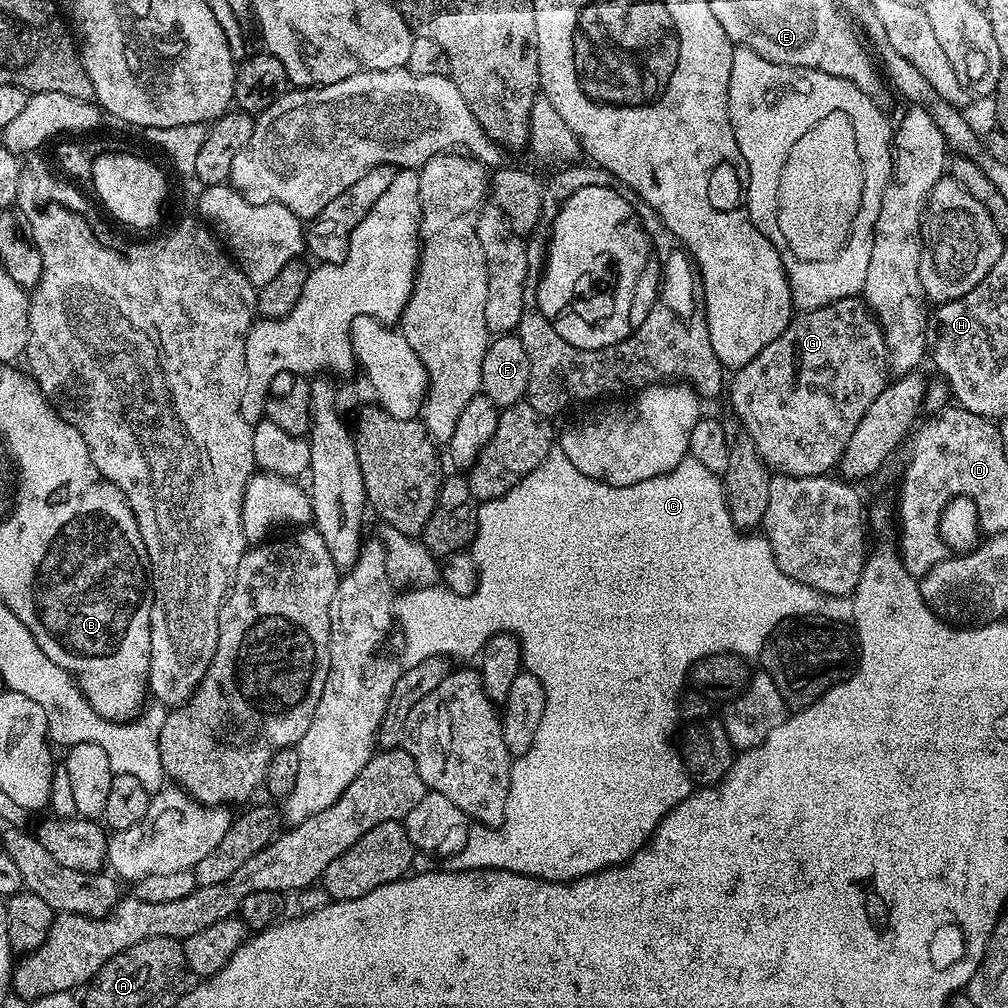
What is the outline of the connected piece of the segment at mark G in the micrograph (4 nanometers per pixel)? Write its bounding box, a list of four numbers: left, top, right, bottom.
[730,296,890,476]

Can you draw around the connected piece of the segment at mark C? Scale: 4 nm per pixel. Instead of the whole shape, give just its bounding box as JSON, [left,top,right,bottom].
[392,450,854,882]

